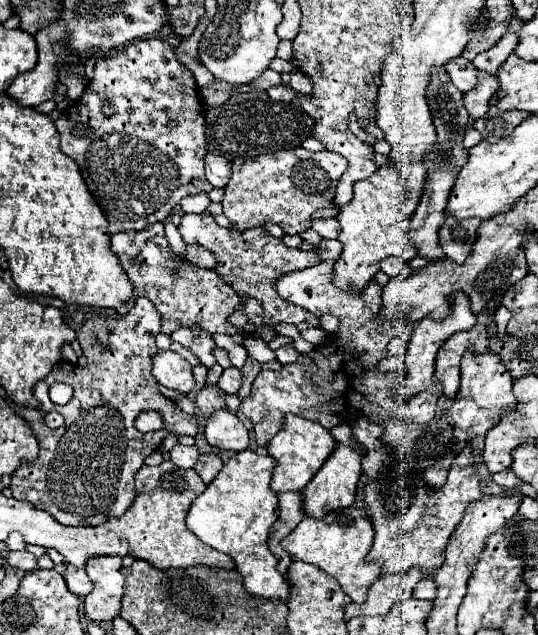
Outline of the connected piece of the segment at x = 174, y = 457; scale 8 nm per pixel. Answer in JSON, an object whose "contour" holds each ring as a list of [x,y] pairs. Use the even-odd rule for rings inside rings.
{"contour":[[[175,445],[175,447],[169,451],[169,455],[171,455],[171,461],[173,461],[179,469],[191,469],[191,467],[195,465],[197,457],[199,457],[199,451],[197,451],[195,445],[193,445],[193,447]]]}

